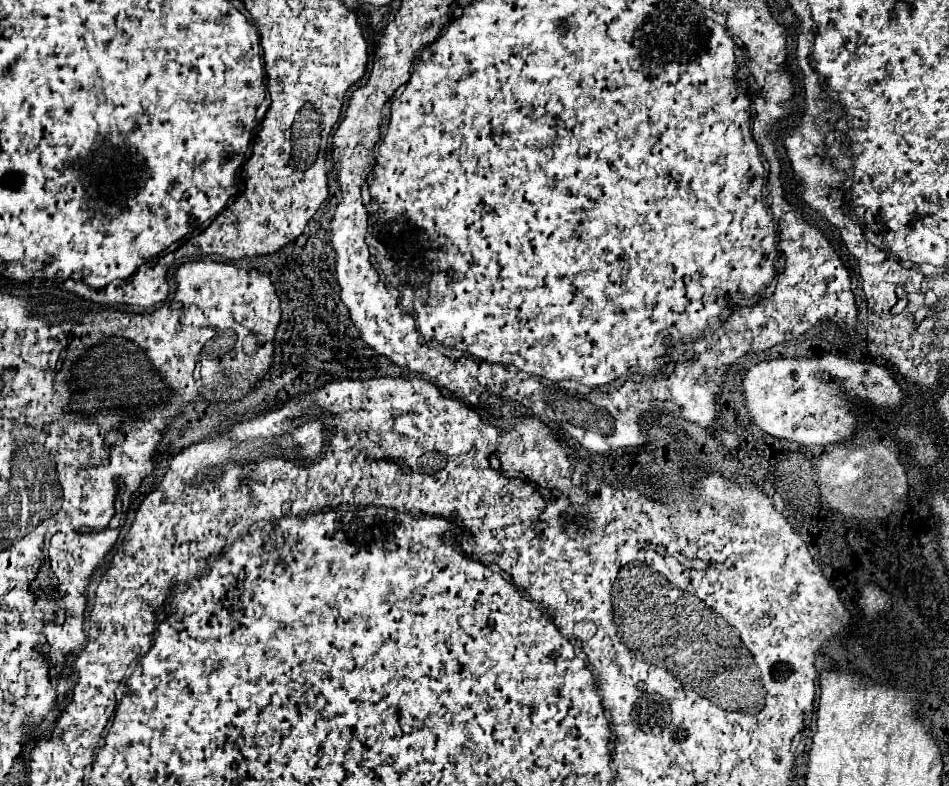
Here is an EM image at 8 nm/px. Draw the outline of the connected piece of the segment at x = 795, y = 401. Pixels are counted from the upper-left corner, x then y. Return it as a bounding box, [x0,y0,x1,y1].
[742,354,904,446]

